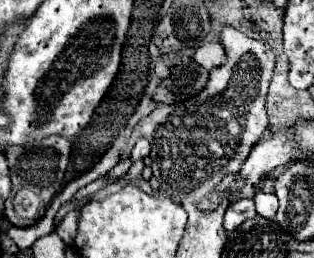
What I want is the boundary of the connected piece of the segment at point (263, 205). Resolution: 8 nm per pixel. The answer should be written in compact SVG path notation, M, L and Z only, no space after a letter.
M258 193L254 195L254 203L256 203L256 213L262 215L264 219L274 219L276 211L278 211L278 197L272 193Z

